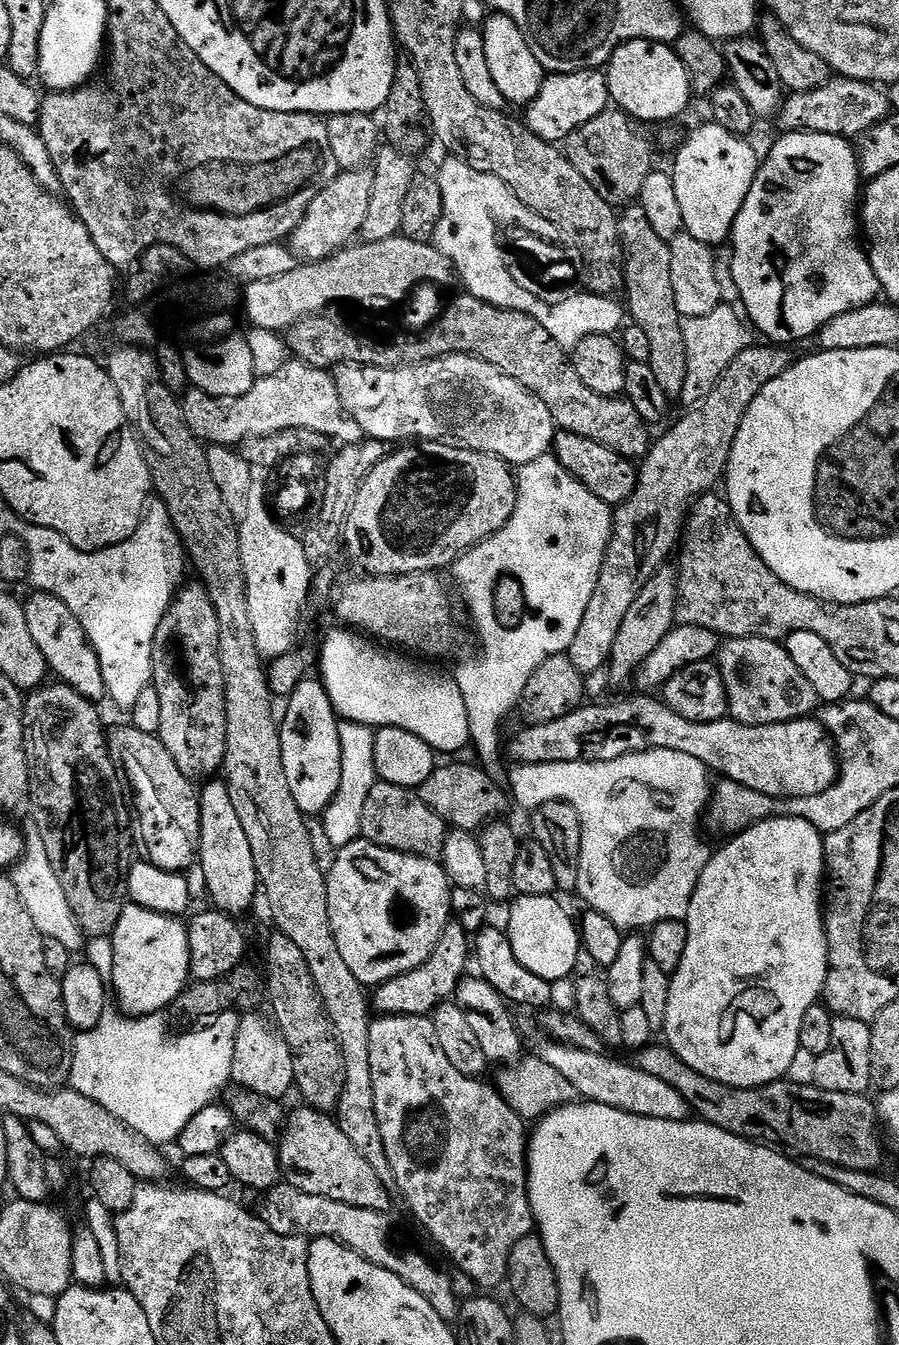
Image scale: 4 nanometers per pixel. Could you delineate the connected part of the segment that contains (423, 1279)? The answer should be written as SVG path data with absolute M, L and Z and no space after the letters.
M283 1182L268 1189L263 1200L262 1219L266 1227L274 1230L274 1234L302 1236L312 1240L336 1240L362 1258L374 1262L374 1266L382 1266L382 1270L390 1270L390 1274L398 1274L398 1278L402 1278L406 1286L418 1290L418 1294L422 1294L422 1298L426 1298L426 1302L430 1302L430 1306L438 1310L443 1320L455 1321L458 1315L458 1297L452 1289L452 1276L444 1273L430 1257L423 1256L412 1248L399 1248L392 1244L392 1224L385 1213L346 1206L346 1202L334 1202L318 1194L302 1194L302 1190Z

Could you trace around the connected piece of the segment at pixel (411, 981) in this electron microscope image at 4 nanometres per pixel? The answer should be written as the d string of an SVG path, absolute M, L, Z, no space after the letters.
M449 922L446 930L442 930L442 938L438 946L422 962L420 968L410 970L406 974L398 974L398 978L390 978L384 984L375 985L371 993L370 1004L377 1013L394 1016L428 1016L437 1006L451 1001L457 986L464 979L470 968L470 933L462 925Z

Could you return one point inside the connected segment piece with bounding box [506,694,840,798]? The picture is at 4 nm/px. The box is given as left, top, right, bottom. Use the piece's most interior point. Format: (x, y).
(798, 758)

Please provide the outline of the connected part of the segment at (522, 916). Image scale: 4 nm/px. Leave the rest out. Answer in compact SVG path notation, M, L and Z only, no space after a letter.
M519 895L509 905L511 908L508 914L508 924L506 923L506 931L518 962L525 966L526 970L531 970L540 978L546 978L552 983L571 977L574 966L577 964L578 954L582 951L579 927L575 919L572 920L567 910L556 899L557 897L554 896Z

